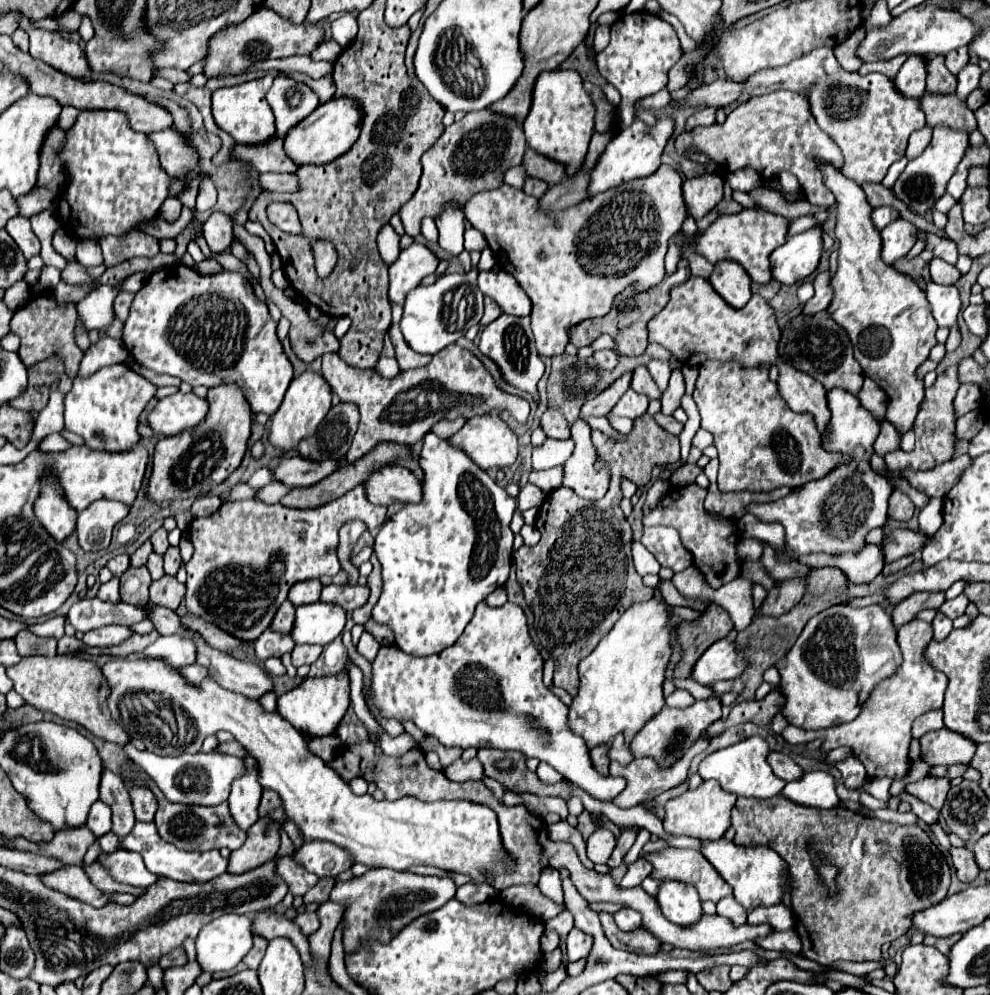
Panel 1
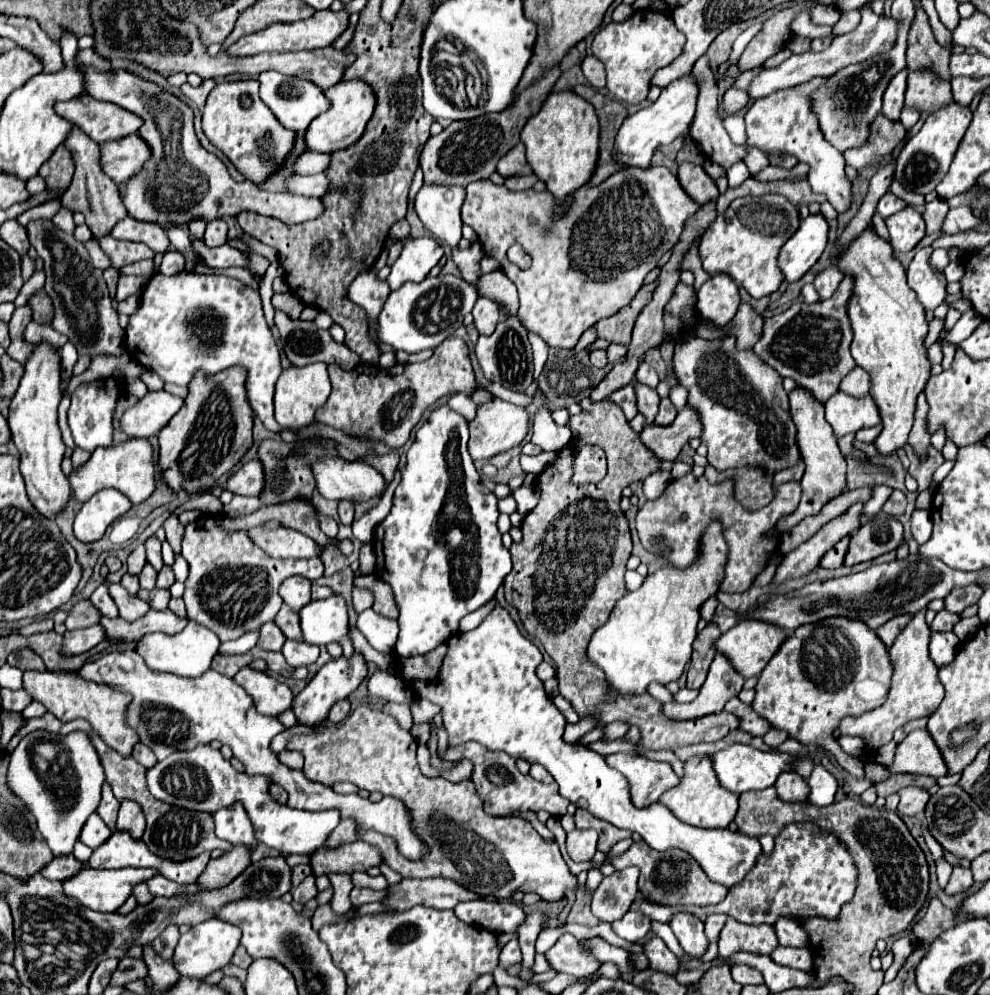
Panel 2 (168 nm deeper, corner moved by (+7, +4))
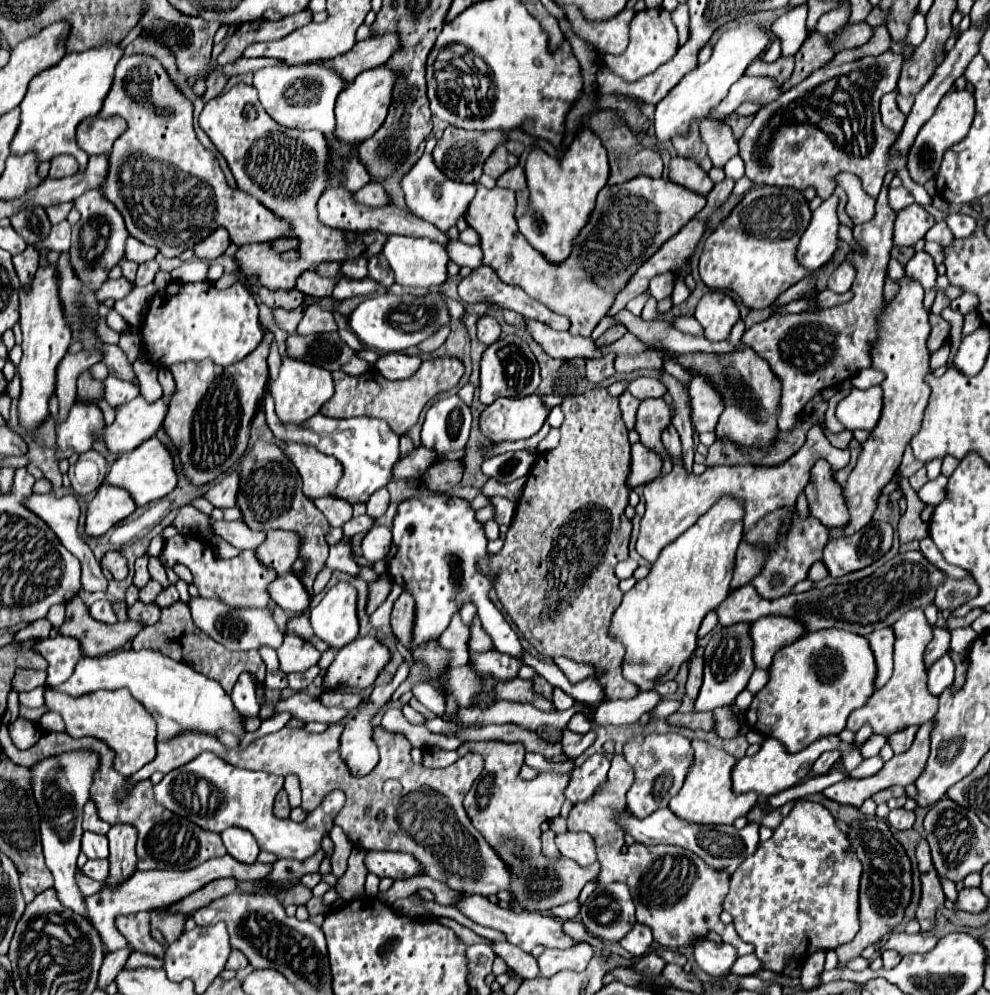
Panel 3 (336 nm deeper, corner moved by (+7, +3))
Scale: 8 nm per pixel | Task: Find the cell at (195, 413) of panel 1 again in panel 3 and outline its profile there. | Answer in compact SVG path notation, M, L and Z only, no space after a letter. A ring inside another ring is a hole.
M141 395L115 409L115 421L105 427L103 441L111 453L127 453L147 441L163 425L167 403L163 399L147 403Z

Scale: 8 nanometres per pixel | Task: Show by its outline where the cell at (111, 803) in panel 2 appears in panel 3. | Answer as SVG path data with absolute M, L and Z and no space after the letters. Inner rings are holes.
M87 801L85 805L85 819L83 819L83 831L93 831L93 833L99 833L99 835L107 835L109 831L109 823L101 821L97 817L97 811L95 811L95 805L91 801Z

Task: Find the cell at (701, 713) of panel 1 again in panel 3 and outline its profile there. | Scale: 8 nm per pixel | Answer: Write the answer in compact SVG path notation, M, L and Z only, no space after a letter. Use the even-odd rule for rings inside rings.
M737 623L723 629L715 629L705 647L705 677L695 701L695 711L713 711L717 707L731 705L735 697L747 687L751 673L755 671L753 663L753 641L749 639L749 623Z

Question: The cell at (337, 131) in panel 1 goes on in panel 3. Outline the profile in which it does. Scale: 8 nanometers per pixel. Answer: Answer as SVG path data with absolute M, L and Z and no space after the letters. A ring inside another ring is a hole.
M377 67L363 71L357 75L357 79L339 95L335 113L337 113L337 131L335 135L343 143L361 143L367 137L371 137L381 123L385 121L385 115L389 111L389 103L393 101L393 83L397 81L395 71L389 71L387 67Z

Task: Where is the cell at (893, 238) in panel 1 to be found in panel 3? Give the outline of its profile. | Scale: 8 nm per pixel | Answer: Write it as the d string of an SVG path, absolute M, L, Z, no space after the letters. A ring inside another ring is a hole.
M917 203L901 209L895 221L895 245L911 247L935 225L935 219Z

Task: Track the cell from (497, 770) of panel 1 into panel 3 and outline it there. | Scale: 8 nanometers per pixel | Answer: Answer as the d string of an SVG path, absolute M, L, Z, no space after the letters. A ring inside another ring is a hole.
M471 741L463 743L455 751L431 747L425 755L463 755L469 751L475 751L485 759L485 769L479 777L479 801L475 795L471 801L471 821L479 813L479 821L475 821L473 827L485 837L485 841L493 847L493 851L497 851L497 855L501 855L501 861L509 867L511 909L547 911L567 901L575 901L581 889L599 873L599 863L581 867L567 857L557 857L553 861L541 851L541 823L551 821L559 815L565 801L563 791L569 785L569 773L561 775L549 771L537 775L531 781L521 779L519 769L525 755L523 743Z

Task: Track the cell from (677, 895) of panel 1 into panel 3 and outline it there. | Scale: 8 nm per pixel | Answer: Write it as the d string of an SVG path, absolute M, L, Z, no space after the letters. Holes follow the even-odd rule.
M697 941L693 947L697 965L711 977L725 977L731 973L731 967L737 959L737 949L727 943Z

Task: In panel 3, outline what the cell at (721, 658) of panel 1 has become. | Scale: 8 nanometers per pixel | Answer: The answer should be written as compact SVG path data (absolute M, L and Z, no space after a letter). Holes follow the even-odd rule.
M767 615L751 625L753 637L753 657L759 669L767 669L773 661L773 655L789 643L795 643L805 635L805 627L797 623L797 619L785 619L783 615Z

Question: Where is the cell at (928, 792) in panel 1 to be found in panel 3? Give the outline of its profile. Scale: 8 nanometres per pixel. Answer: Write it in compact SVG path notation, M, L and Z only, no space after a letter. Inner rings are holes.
M903 807L893 809L893 811L889 813L887 823L889 823L889 827L899 829L899 831L911 829L911 827L913 827L913 823L915 823L915 813L913 813L913 811L905 811Z

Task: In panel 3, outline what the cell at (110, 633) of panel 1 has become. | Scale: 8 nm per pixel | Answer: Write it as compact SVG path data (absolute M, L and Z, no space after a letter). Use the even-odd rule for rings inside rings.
M63 635L47 637L47 639L37 641L37 645L33 649L39 655L43 655L47 665L49 665L47 679L45 679L49 687L57 687L65 679L69 679L75 663L81 659L79 641L73 637L63 637Z

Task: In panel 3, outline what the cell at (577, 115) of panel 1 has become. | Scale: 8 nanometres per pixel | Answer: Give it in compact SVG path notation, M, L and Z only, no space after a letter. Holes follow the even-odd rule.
M583 129L569 145L563 159L549 157L545 151L533 147L533 151L527 157L525 177L529 189L529 205L525 215L517 219L517 227L533 249L549 257L551 263L563 263L569 257L573 239L581 233L581 227L585 227L585 223L589 221L597 193L607 185L609 179L607 151L595 133Z

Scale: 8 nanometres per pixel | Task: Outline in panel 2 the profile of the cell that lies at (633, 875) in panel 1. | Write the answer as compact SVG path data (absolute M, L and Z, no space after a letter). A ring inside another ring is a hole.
M635 866L607 876L593 894L591 910L603 922L621 918L637 896L639 870Z

